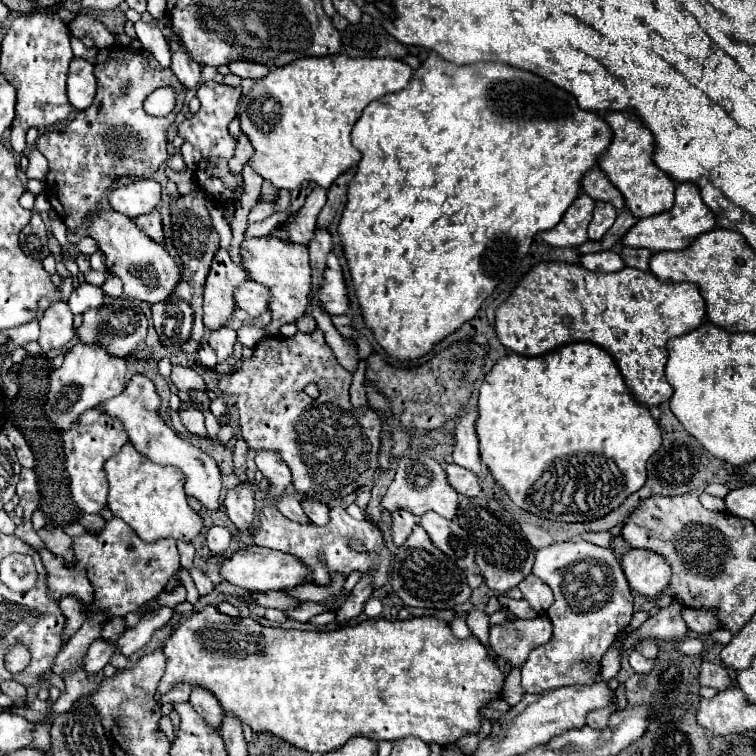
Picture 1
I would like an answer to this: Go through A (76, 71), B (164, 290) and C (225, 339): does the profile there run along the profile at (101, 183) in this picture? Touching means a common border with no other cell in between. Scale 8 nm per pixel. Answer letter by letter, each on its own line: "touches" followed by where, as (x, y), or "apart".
A: touches (96, 91)
B: touches (92, 217)
C: apart

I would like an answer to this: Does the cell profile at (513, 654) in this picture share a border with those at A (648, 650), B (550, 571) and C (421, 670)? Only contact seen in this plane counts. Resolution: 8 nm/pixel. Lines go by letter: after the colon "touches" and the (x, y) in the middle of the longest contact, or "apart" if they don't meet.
A: apart
B: touches (542, 643)
C: touches (503, 663)

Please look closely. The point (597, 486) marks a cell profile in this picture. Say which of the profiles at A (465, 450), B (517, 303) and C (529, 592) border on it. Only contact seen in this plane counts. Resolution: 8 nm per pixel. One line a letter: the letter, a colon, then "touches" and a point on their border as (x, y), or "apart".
A: touches (478, 439)
B: touches (599, 347)
C: apart

